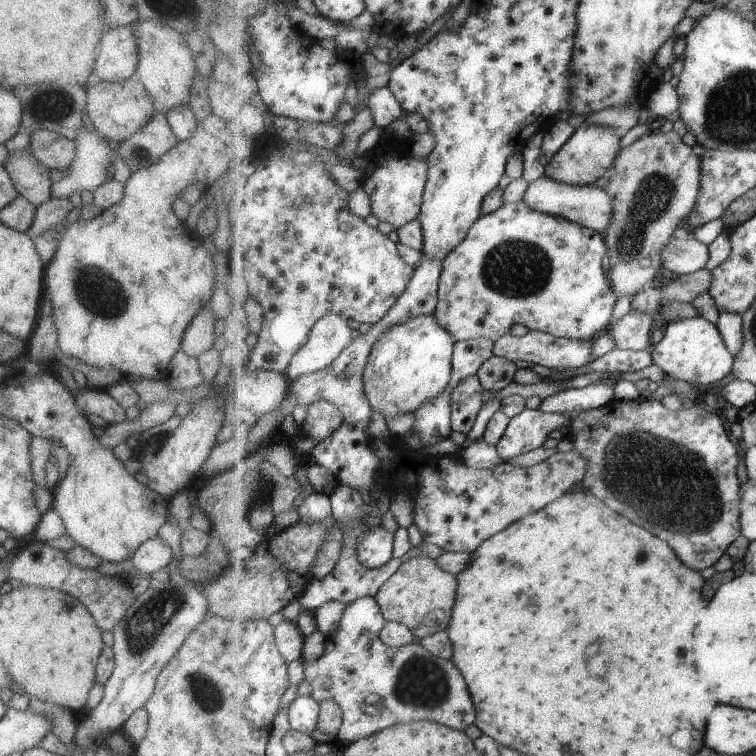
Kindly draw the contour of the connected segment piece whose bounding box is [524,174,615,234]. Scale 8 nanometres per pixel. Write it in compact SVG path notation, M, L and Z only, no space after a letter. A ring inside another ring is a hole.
M544 174L530 182L531 186L527 188L524 200L529 204L529 208L551 214L551 216L561 216L567 220L573 220L585 228L591 228L605 234L606 230L613 222L613 198L607 194L607 190L595 185L573 186L564 182L557 182L553 178L547 178Z

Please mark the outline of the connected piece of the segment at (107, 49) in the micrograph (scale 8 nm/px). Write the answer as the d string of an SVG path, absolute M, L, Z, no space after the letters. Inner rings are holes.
M133 23L106 28L93 59L93 75L101 82L121 82L134 77L137 70L137 44Z

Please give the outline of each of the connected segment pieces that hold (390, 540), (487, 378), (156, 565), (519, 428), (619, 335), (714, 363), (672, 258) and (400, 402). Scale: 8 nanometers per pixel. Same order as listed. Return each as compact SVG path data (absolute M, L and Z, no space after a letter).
M376 522L371 532L367 532L357 546L361 564L368 569L376 569L387 564L394 557L395 535Z
M493 355L484 362L477 374L485 390L496 392L513 382L518 369L517 364L508 358Z
M155 535L142 542L130 557L132 566L149 577L166 568L172 559L172 550L166 541Z
M527 408L511 419L497 444L499 454L508 461L542 447L554 430L567 431L571 419L569 413L546 413Z
M630 310L608 332L617 349L641 351L652 347L649 340L653 327L653 316Z
M704 316L686 318L668 323L663 338L654 346L655 365L672 378L687 381L694 386L709 386L732 372L736 356L729 350L720 328Z
M678 233L669 240L669 244L665 244L663 267L676 275L691 274L707 266L709 252L709 246L693 235Z
M435 315L412 318L385 332L373 347L364 370L364 392L368 393L373 410L387 419L405 416L439 396L452 379L454 349L459 345Z

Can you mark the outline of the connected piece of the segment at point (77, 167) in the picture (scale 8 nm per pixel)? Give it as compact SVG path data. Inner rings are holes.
M79 130L74 140L75 158L66 168L65 176L52 181L51 199L69 199L75 192L92 191L109 180L107 164L110 164L113 153L101 137L95 130Z

